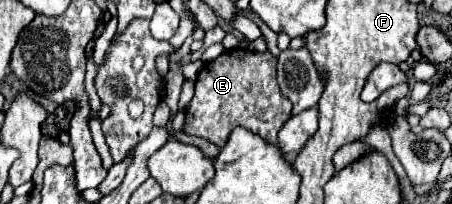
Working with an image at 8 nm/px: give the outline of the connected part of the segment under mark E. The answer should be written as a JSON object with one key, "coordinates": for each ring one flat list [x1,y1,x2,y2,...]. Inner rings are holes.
{"coordinates":[[244,48,228,50,218,60,204,64,196,78,196,92,186,108,184,134,206,138,208,142,222,148,228,134,236,126,258,134,270,144,276,144,278,130,290,118,292,104,282,96,276,84,276,58,266,52,250,52]]}

